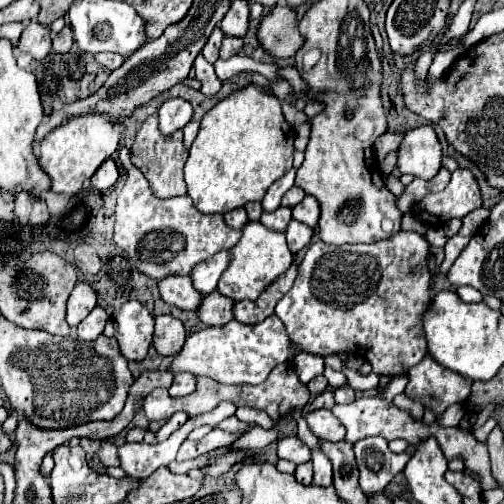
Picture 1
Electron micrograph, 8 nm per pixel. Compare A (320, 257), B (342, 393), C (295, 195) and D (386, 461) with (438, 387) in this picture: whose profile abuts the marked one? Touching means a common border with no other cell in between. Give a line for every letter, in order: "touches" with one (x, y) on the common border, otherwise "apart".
A: touches (417, 362)
B: apart
C: apart
D: apart

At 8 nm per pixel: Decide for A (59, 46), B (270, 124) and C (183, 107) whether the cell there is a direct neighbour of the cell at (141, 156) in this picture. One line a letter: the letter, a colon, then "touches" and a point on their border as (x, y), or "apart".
A: apart
B: touches (183, 173)
C: touches (161, 130)

